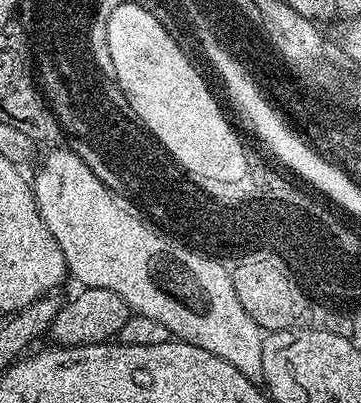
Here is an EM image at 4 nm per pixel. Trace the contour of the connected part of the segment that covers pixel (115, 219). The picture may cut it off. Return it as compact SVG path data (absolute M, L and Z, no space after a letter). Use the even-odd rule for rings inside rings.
M56 146L45 152L48 153L45 154L44 161L41 162L40 169L36 172L36 180L34 176L34 179L31 181L32 195L36 198L36 205L46 222L46 226L50 230L50 234L54 234L54 238L62 250L64 267L70 273L71 279L73 276L78 282L77 285L86 288L114 290L114 294L122 297L122 302L126 302L135 315L154 318L157 322L162 322L162 326L166 326L166 330L170 330L175 339L183 340L185 344L198 346L202 350L210 350L210 354L230 362L230 366L234 366L234 370L238 370L238 374L246 374L246 378L257 382L263 381L262 346L265 333L254 322L254 318L250 318L250 314L246 314L246 310L242 310L242 302L238 302L238 294L234 294L234 282L232 281L231 271L215 256L197 252L194 248L177 246L176 244L168 243L168 240L161 239L156 232L149 229L148 224L145 224L144 221L140 220L140 217L132 212L134 209L133 201L128 196L117 191L115 187L109 186L107 183L104 185L92 173L91 166L82 157L75 156L72 152L67 152L64 146Z

